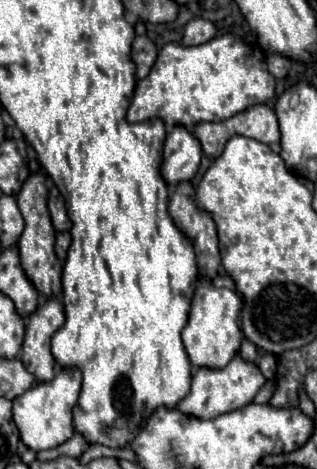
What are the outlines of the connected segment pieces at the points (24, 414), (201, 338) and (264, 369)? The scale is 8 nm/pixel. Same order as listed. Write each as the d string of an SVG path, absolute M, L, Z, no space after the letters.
M60 368L56 370L56 376L52 382L36 384L30 390L26 390L22 396L14 400L12 418L18 426L20 440L34 452L54 448L62 442L66 442L74 430L72 430L72 408L76 406L78 394L80 394L82 374L74 368Z
M220 274L212 280L201 279L200 288L195 290L192 298L190 320L182 330L182 342L190 362L200 368L200 364L208 364L208 368L224 368L232 356L238 354L240 344L244 340L240 328L240 308L242 298L236 292L236 286L230 276Z
M272 354L260 356L258 368L260 368L260 372L262 372L266 378L272 378L272 376L274 376L274 370L276 370L276 358L274 358Z

